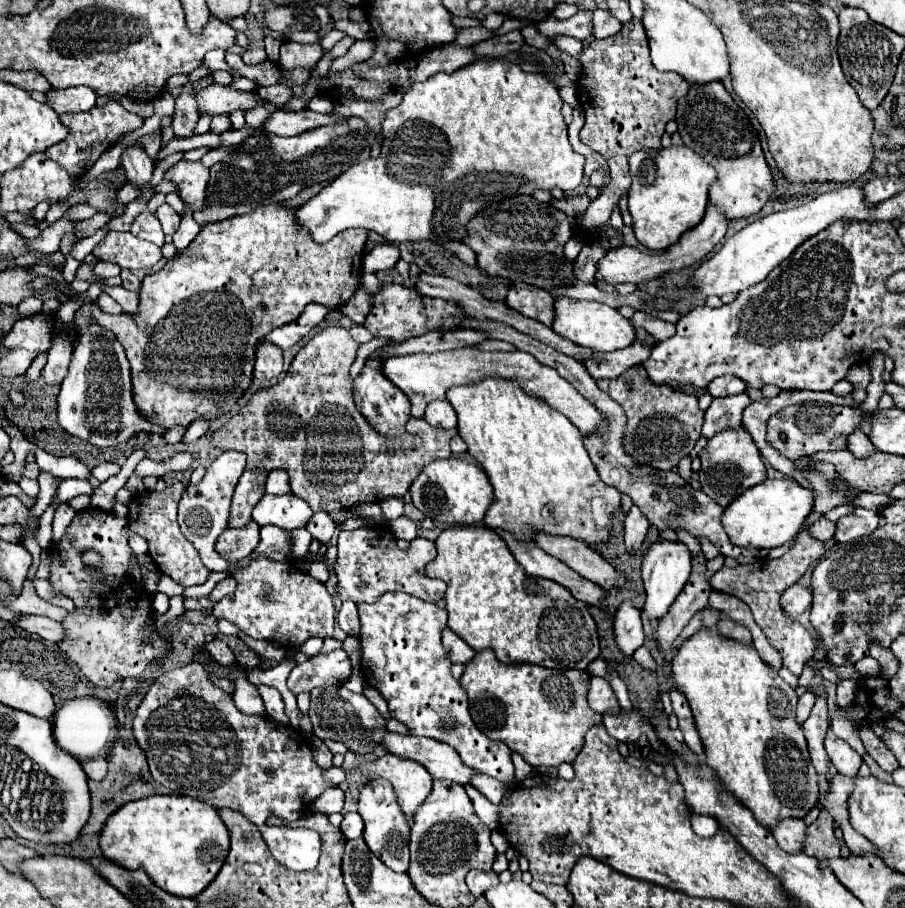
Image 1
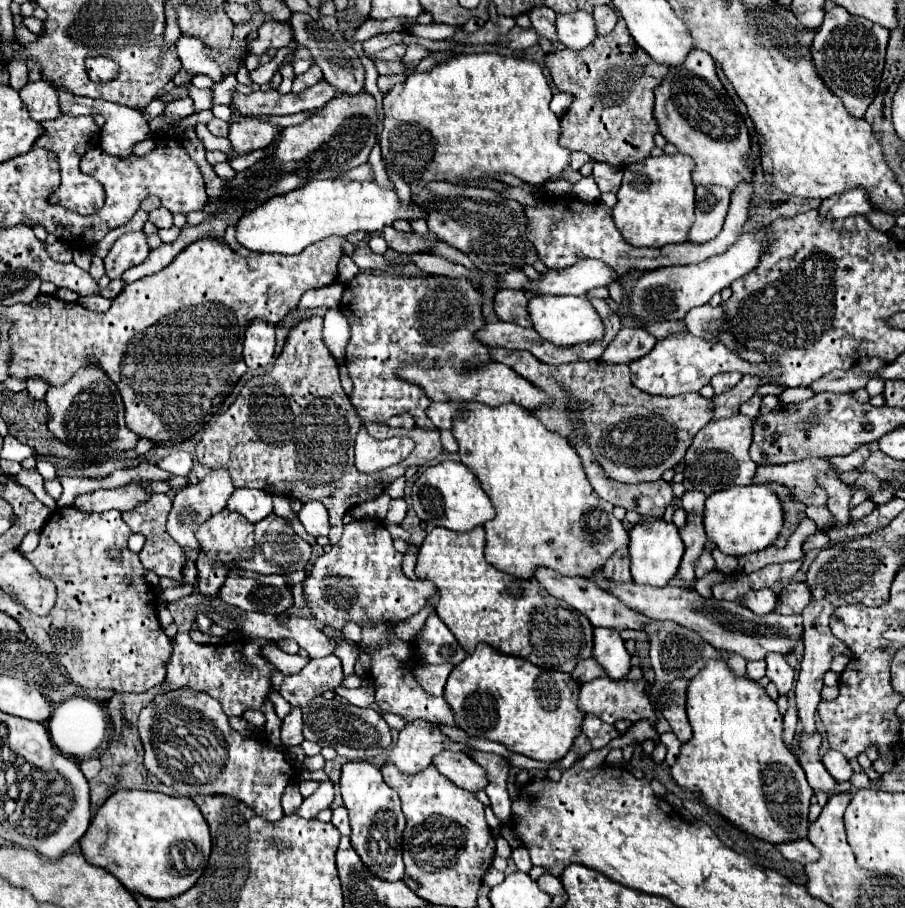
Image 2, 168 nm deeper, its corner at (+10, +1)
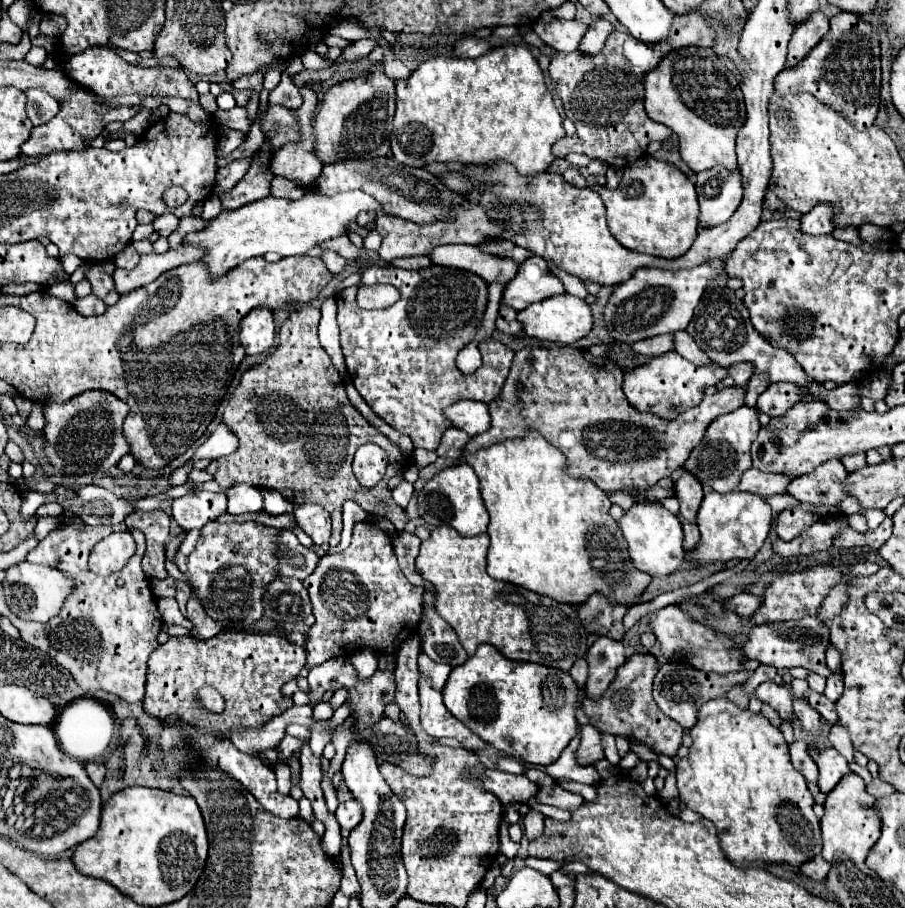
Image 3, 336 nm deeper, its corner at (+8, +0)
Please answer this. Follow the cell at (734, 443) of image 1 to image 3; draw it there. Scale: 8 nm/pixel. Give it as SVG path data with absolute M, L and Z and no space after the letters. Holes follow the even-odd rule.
M746 405L742 409L736 409L732 413L714 419L706 429L706 435L700 441L700 445L690 453L688 461L684 463L684 469L694 473L702 485L710 485L718 493L734 491L740 481L740 475L752 467L750 445L756 439L758 431L760 431L758 411Z

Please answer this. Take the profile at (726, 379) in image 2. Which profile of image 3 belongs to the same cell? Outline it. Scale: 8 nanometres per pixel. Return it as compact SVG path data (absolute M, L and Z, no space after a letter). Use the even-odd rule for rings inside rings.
M734 363L732 367L728 367L728 375L716 383L718 389L726 389L726 387L734 387L734 385L746 385L748 379L752 377L754 373L754 363Z

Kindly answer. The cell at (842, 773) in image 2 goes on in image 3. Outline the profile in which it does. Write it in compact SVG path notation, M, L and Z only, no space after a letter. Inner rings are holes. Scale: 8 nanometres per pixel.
M826 747L814 753L814 763L818 765L818 789L822 793L830 793L836 783L850 773L848 769L848 761L834 749L834 747Z

